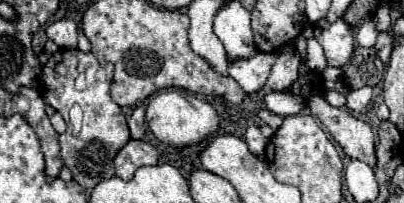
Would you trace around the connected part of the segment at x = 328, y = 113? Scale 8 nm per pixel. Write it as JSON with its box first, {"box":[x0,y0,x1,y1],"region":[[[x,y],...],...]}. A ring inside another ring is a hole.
{"box":[309,93,375,165],"region":[[[317,93],[309,99],[311,113],[327,127],[333,139],[343,147],[345,155],[375,165],[375,135],[373,129],[351,115],[345,107],[333,107],[327,103],[325,95]]]}

